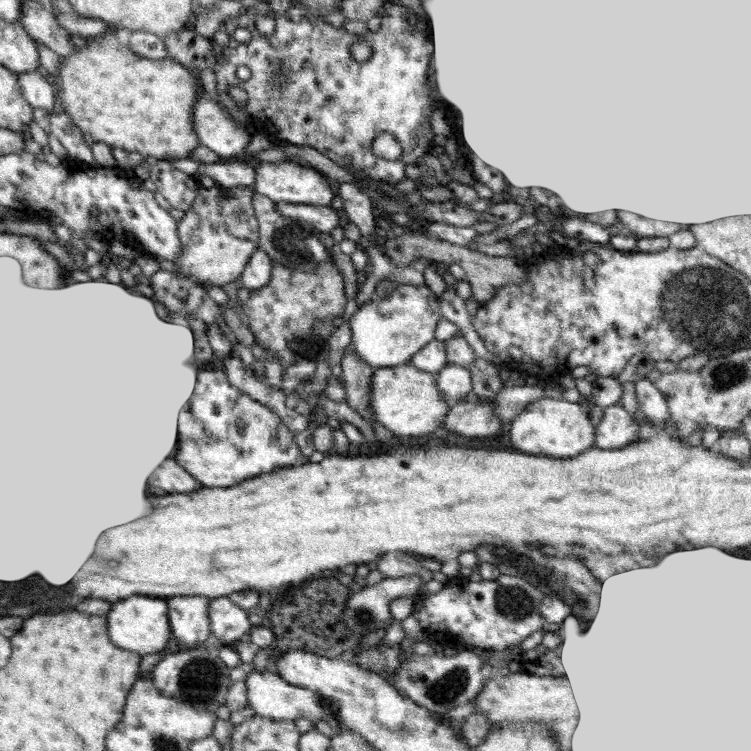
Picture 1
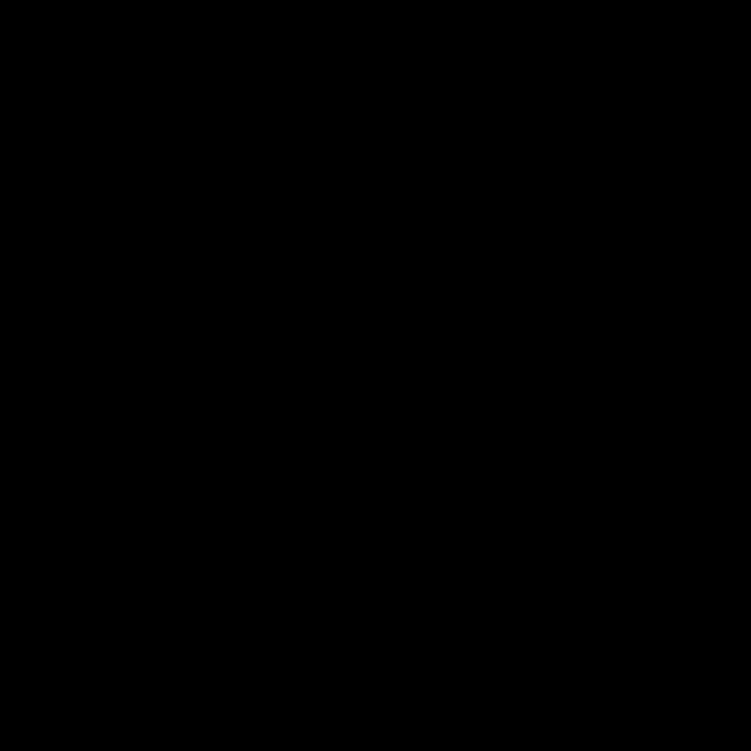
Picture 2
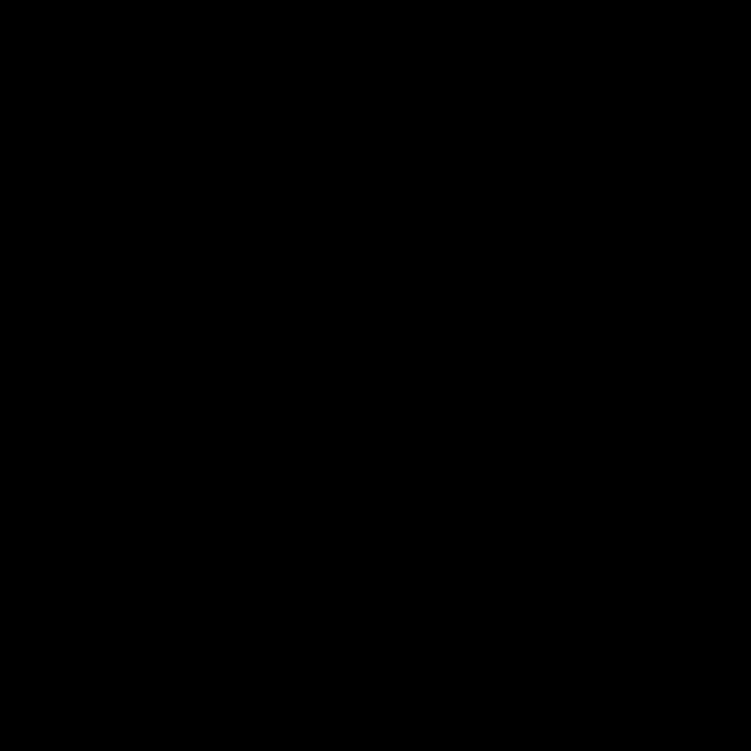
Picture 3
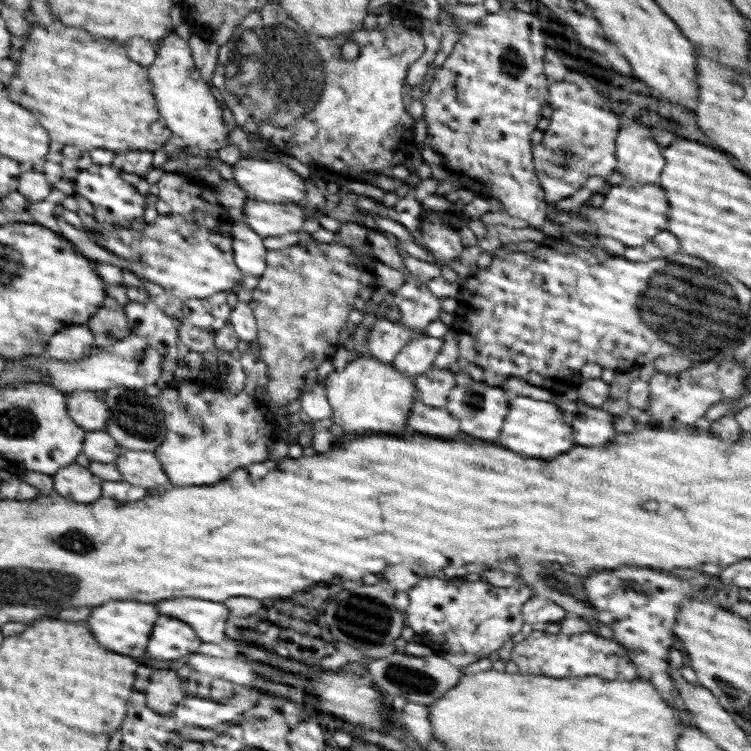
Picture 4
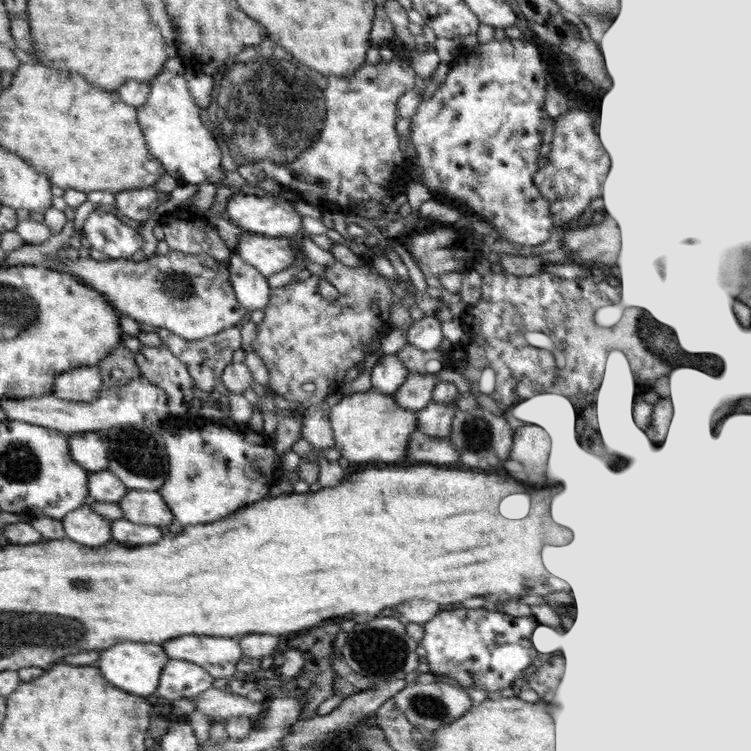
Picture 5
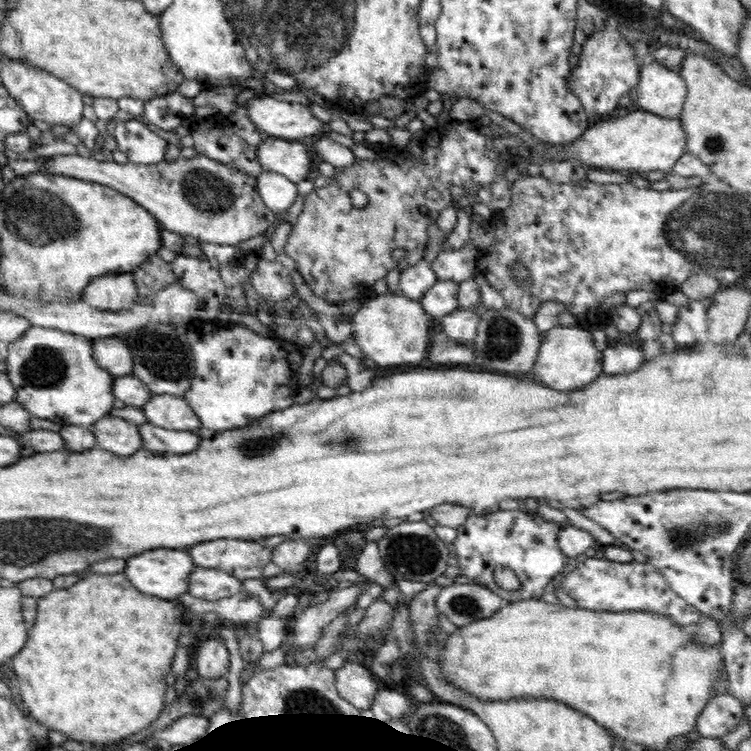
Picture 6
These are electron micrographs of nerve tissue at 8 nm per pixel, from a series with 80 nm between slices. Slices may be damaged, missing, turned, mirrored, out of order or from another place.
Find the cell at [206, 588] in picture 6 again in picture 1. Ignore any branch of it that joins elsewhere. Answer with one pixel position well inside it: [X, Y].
[189, 616]

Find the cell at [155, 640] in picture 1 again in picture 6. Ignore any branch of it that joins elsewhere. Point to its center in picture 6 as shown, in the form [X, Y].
[165, 574]

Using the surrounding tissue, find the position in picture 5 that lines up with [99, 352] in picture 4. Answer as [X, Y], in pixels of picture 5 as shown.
[106, 393]

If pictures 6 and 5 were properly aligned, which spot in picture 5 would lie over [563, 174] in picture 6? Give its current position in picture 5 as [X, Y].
[534, 272]

